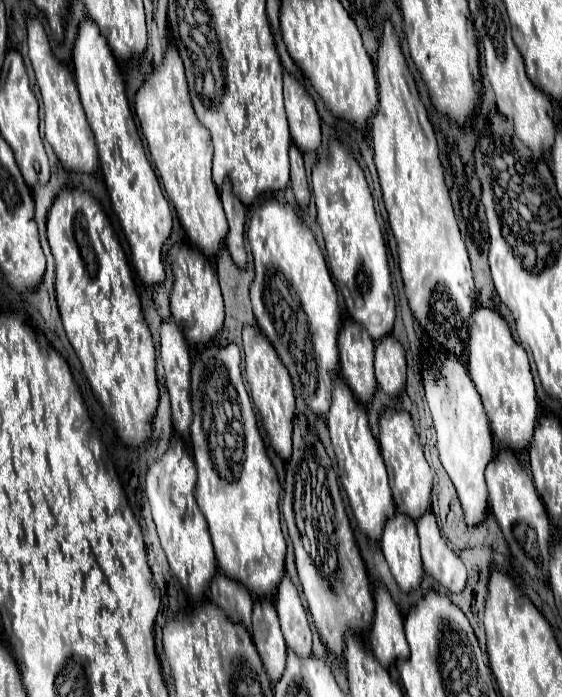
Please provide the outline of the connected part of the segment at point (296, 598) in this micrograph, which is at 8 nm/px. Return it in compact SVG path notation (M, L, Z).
M288 576L282 578L276 592L276 610L282 626L286 646L298 656L306 658L312 652L312 630L308 624L308 614L302 606L300 594Z

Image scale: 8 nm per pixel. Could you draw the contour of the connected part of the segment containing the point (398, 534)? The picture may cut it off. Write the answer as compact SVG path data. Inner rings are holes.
M396 512L396 516L388 518L388 522L384 524L380 546L398 586L404 592L416 588L424 574L416 522Z

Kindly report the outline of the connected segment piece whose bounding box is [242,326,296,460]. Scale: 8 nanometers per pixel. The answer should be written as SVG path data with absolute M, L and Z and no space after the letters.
M244 326L242 338L244 338L244 362L246 362L246 380L250 386L250 396L262 416L262 424L270 436L272 448L284 460L288 460L292 454L292 420L296 404L290 374L286 366L280 362L280 356L276 354L274 346L268 342L268 338L264 338L258 326Z

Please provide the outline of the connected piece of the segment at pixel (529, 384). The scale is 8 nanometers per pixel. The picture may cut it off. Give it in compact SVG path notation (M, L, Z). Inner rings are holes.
M476 308L468 322L468 374L482 396L492 434L514 450L522 450L534 434L538 398L526 350L514 340L506 320L488 308Z

